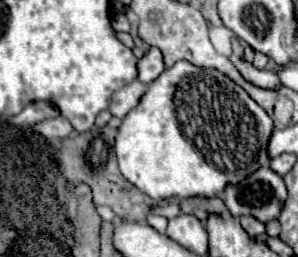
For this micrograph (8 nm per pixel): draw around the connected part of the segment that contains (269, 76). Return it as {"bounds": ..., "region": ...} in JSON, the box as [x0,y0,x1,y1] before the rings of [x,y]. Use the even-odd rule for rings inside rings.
{"bounds":[231,37,279,89],"region":[[[237,37],[233,39],[233,49],[235,49],[235,53],[233,53],[231,61],[235,63],[235,67],[241,71],[241,75],[243,75],[247,81],[251,81],[251,83],[257,85],[257,87],[265,87],[265,89],[275,89],[275,87],[279,87],[279,79],[277,79],[277,75],[273,75],[271,71],[255,69],[251,63],[241,61],[243,47],[241,47],[241,43],[239,43]]]}

